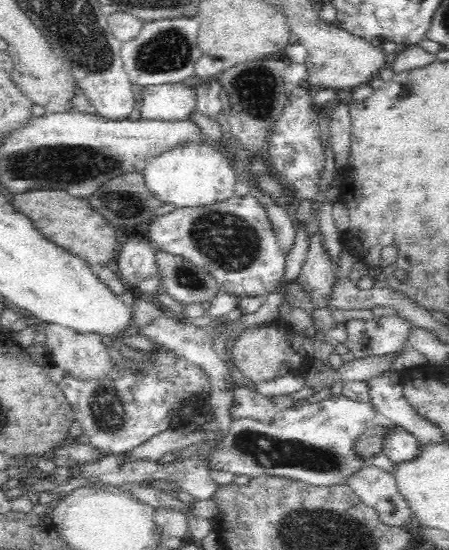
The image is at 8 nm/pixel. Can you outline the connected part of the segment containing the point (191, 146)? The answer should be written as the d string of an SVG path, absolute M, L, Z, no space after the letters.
M201 139L181 141L151 158L146 158L144 161L145 169L141 173L145 186L161 202L169 202L169 204L177 207L194 207L223 202L223 200L234 195L234 187L237 182L236 172L231 168L229 159L221 151L209 146L206 141L201 141Z

